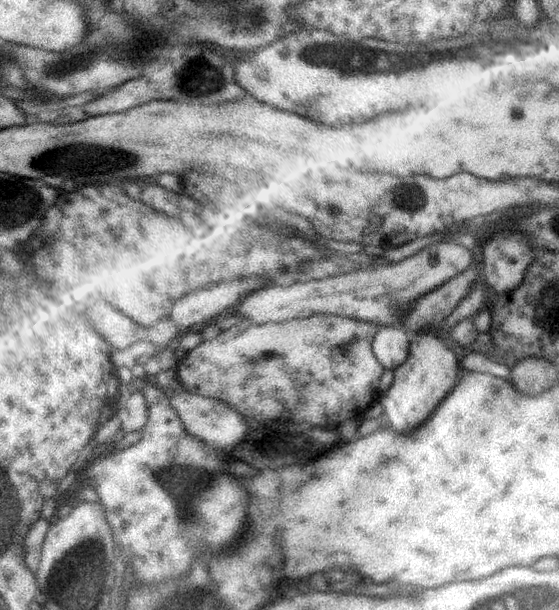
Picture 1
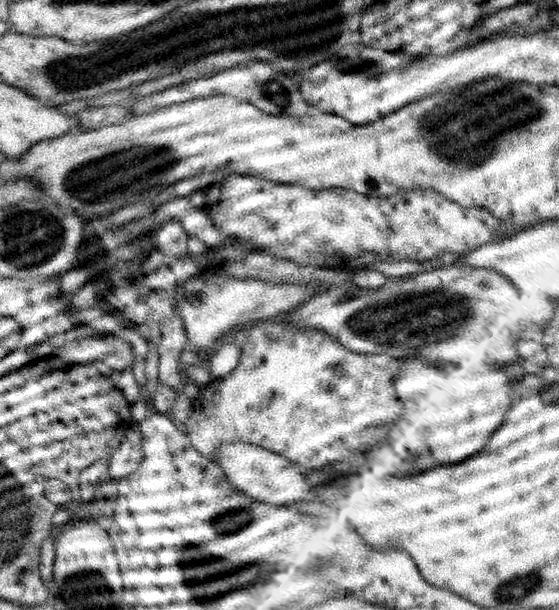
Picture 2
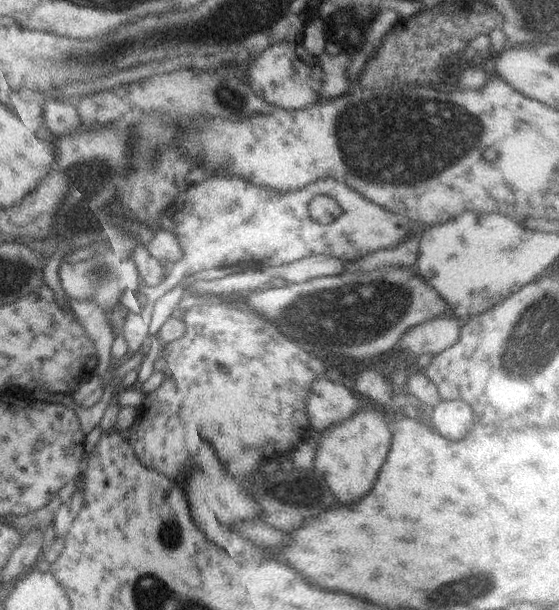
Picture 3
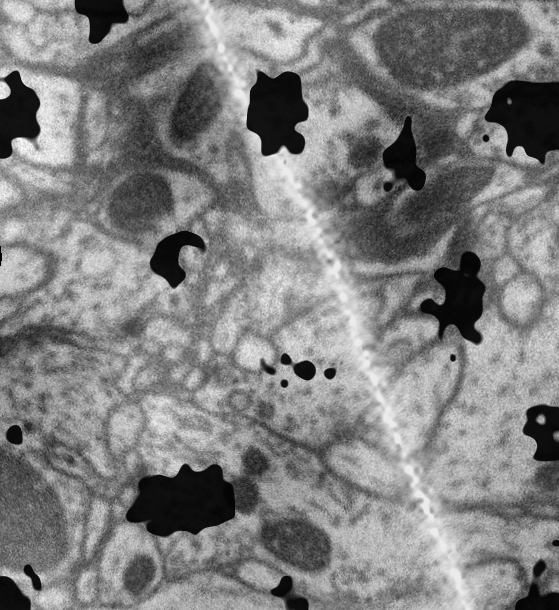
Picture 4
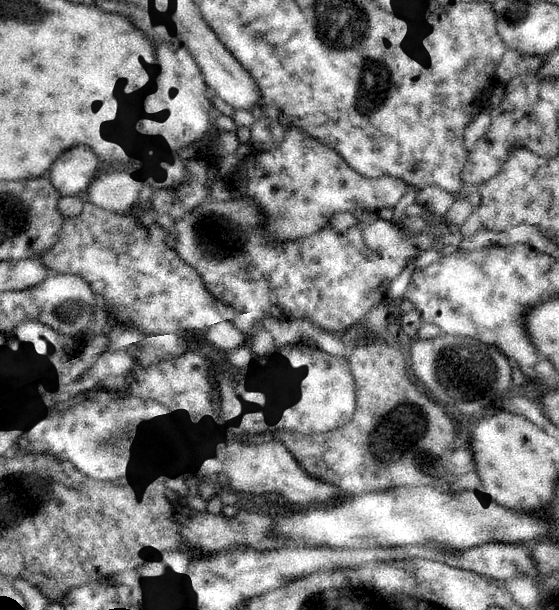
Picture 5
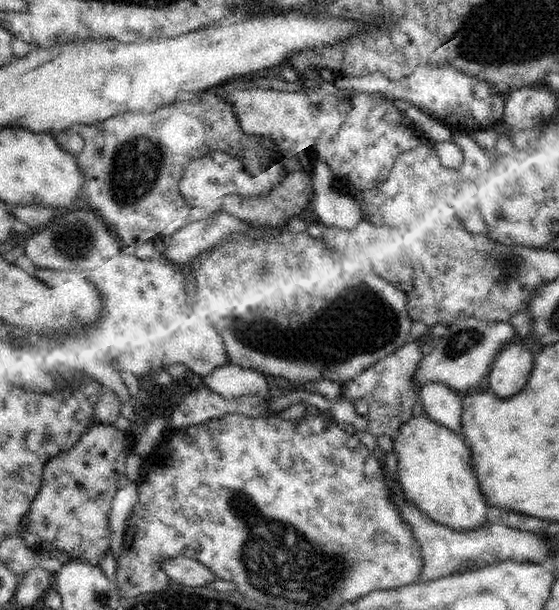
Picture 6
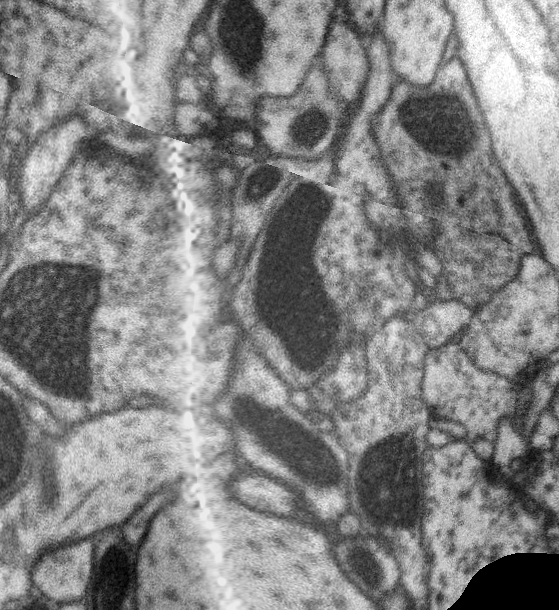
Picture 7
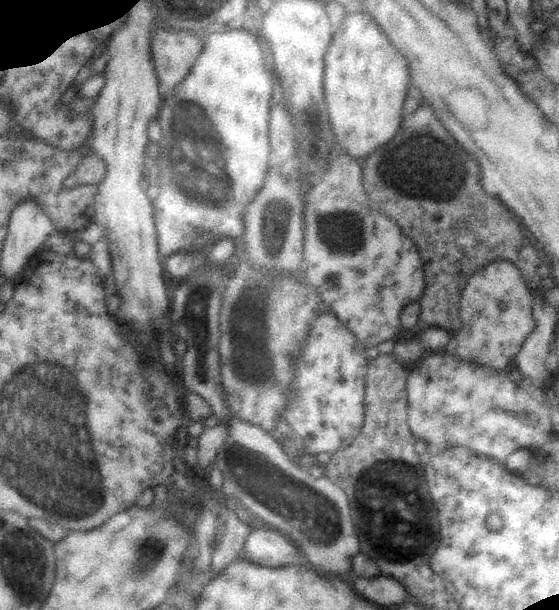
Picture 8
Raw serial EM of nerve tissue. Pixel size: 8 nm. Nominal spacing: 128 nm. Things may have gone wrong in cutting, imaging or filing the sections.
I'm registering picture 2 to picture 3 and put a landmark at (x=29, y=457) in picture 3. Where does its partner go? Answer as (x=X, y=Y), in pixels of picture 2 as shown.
(x=67, y=422)

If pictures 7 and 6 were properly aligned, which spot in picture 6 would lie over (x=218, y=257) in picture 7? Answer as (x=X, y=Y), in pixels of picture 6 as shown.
(x=274, y=409)

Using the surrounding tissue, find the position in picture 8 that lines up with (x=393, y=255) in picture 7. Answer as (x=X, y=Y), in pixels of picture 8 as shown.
(x=353, y=306)

